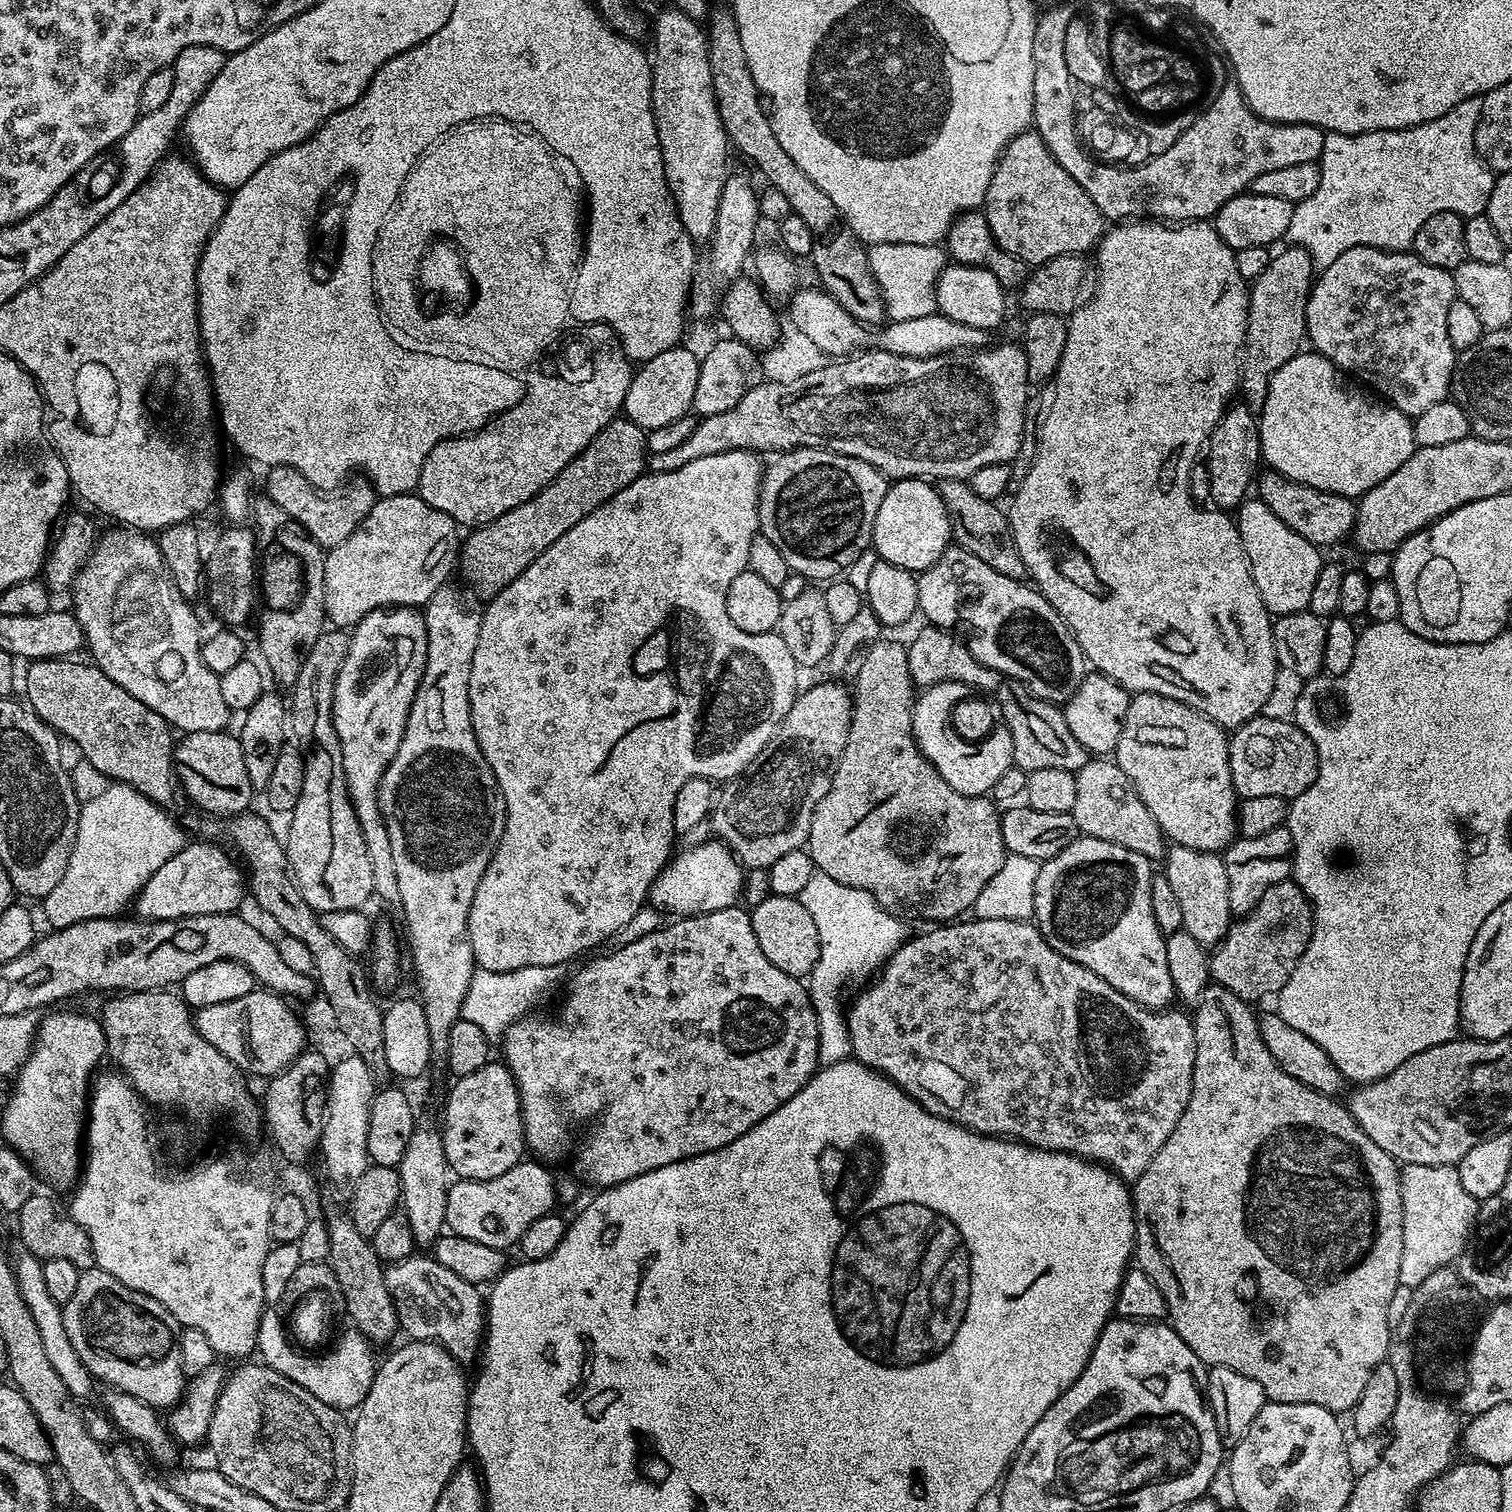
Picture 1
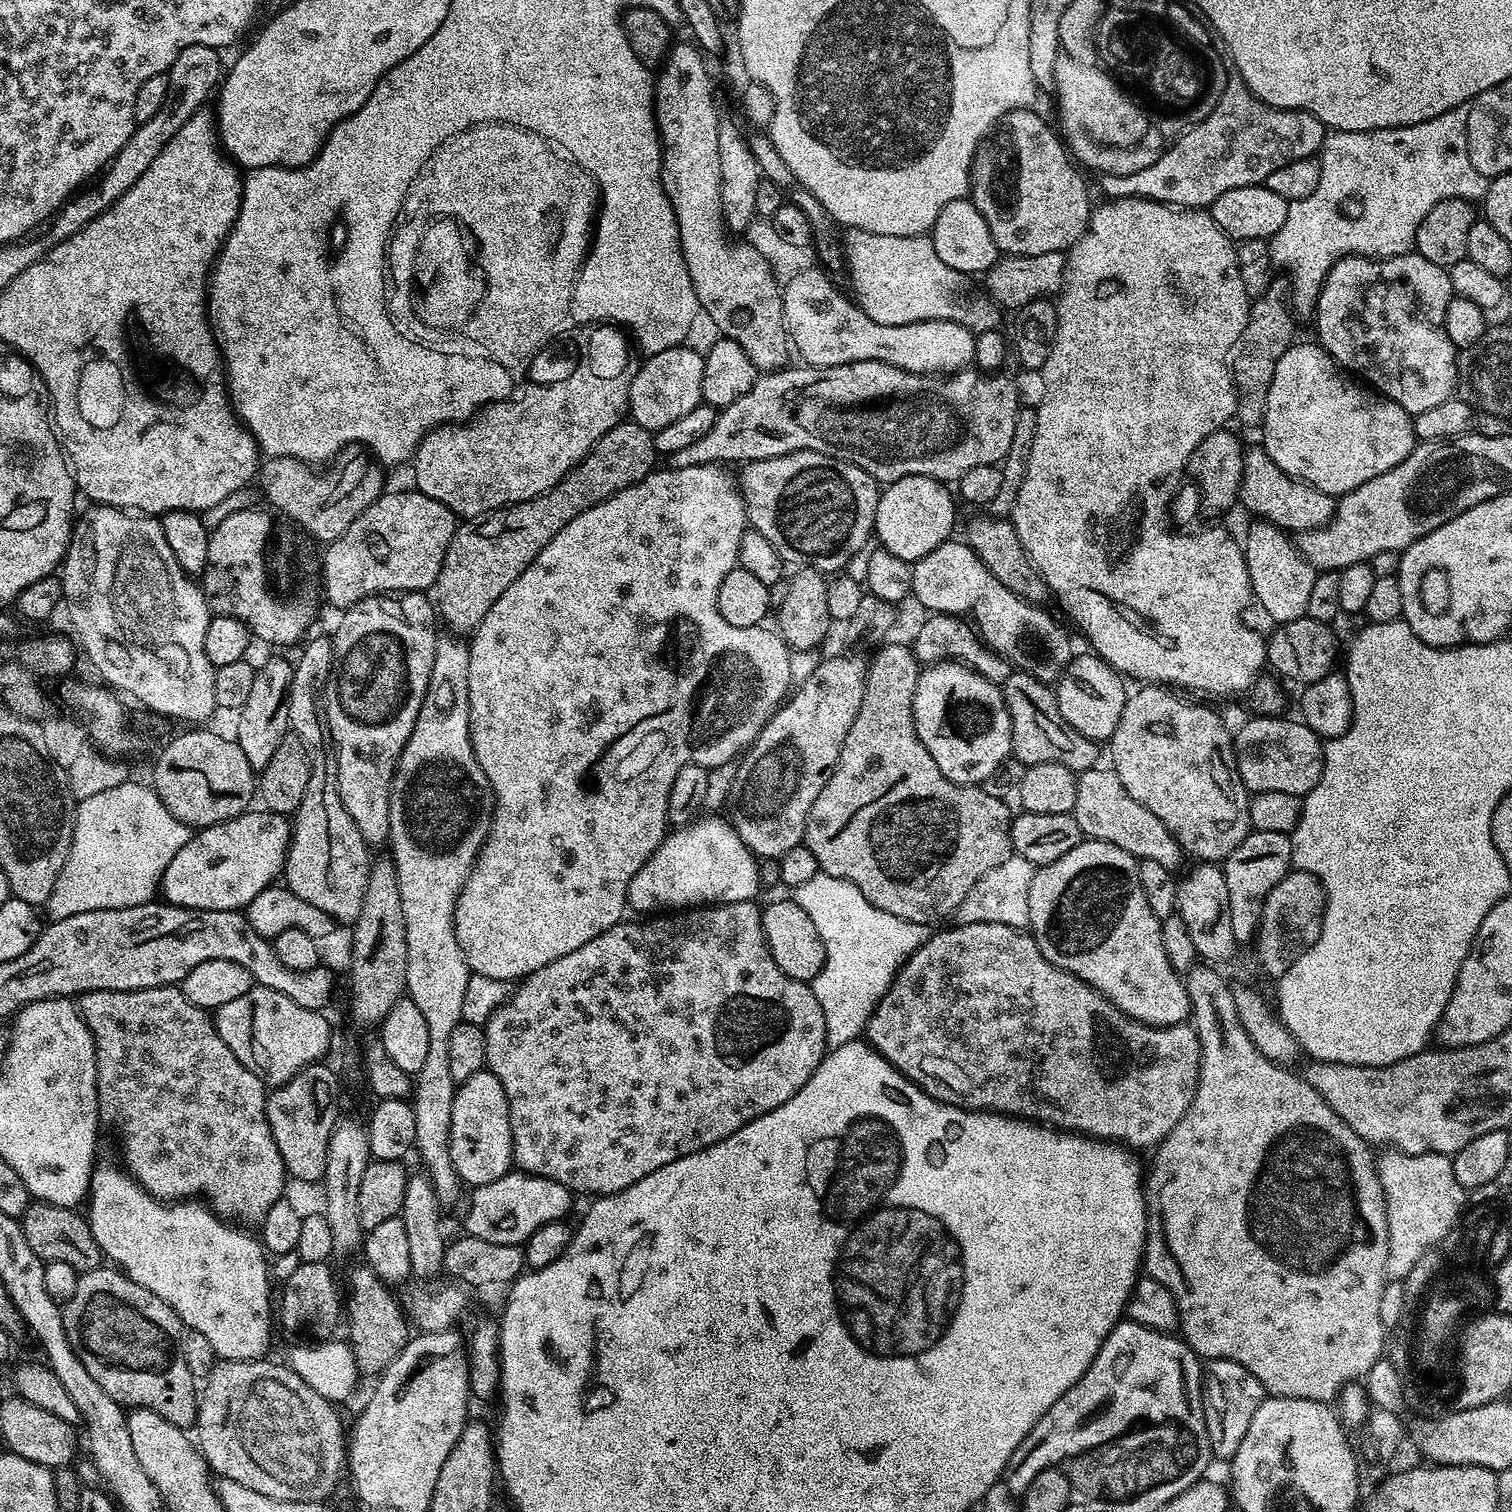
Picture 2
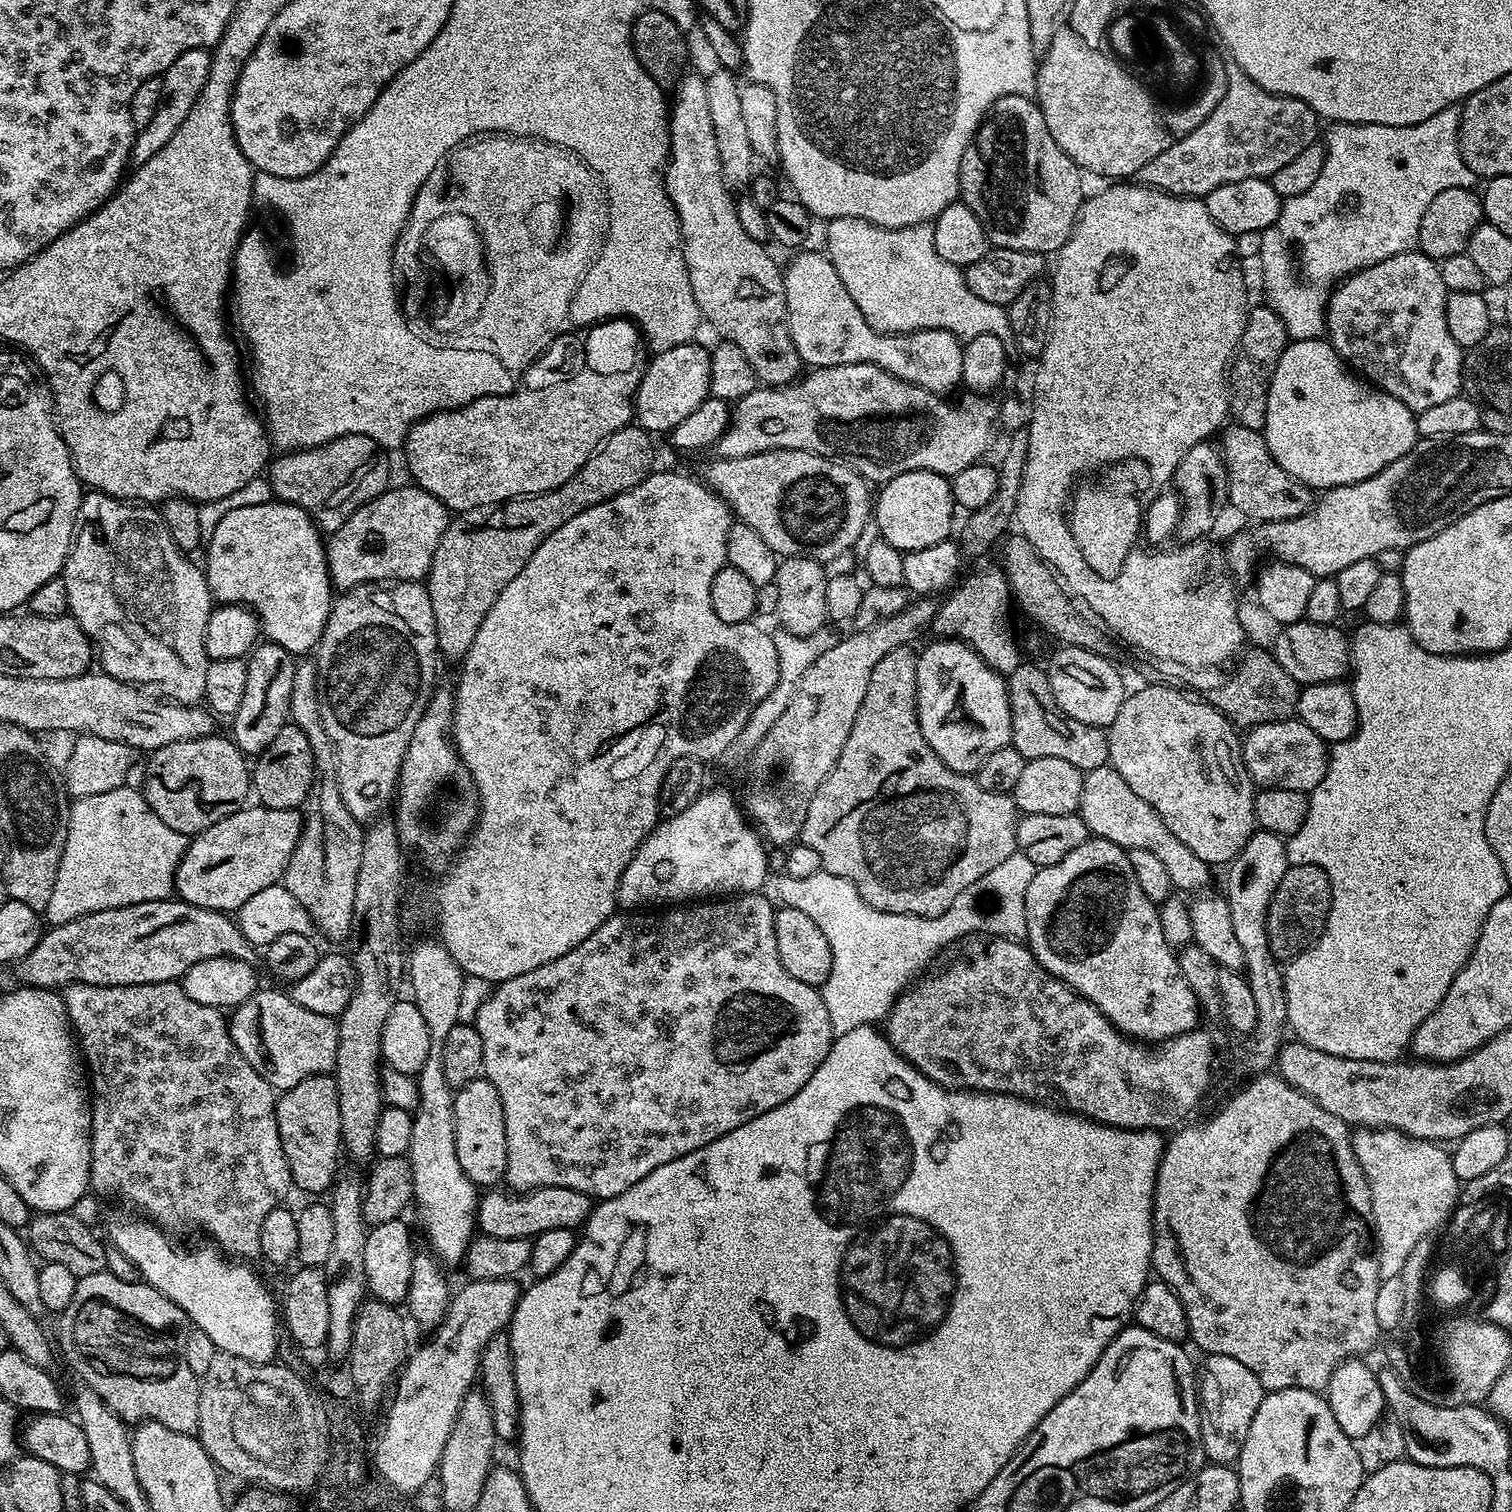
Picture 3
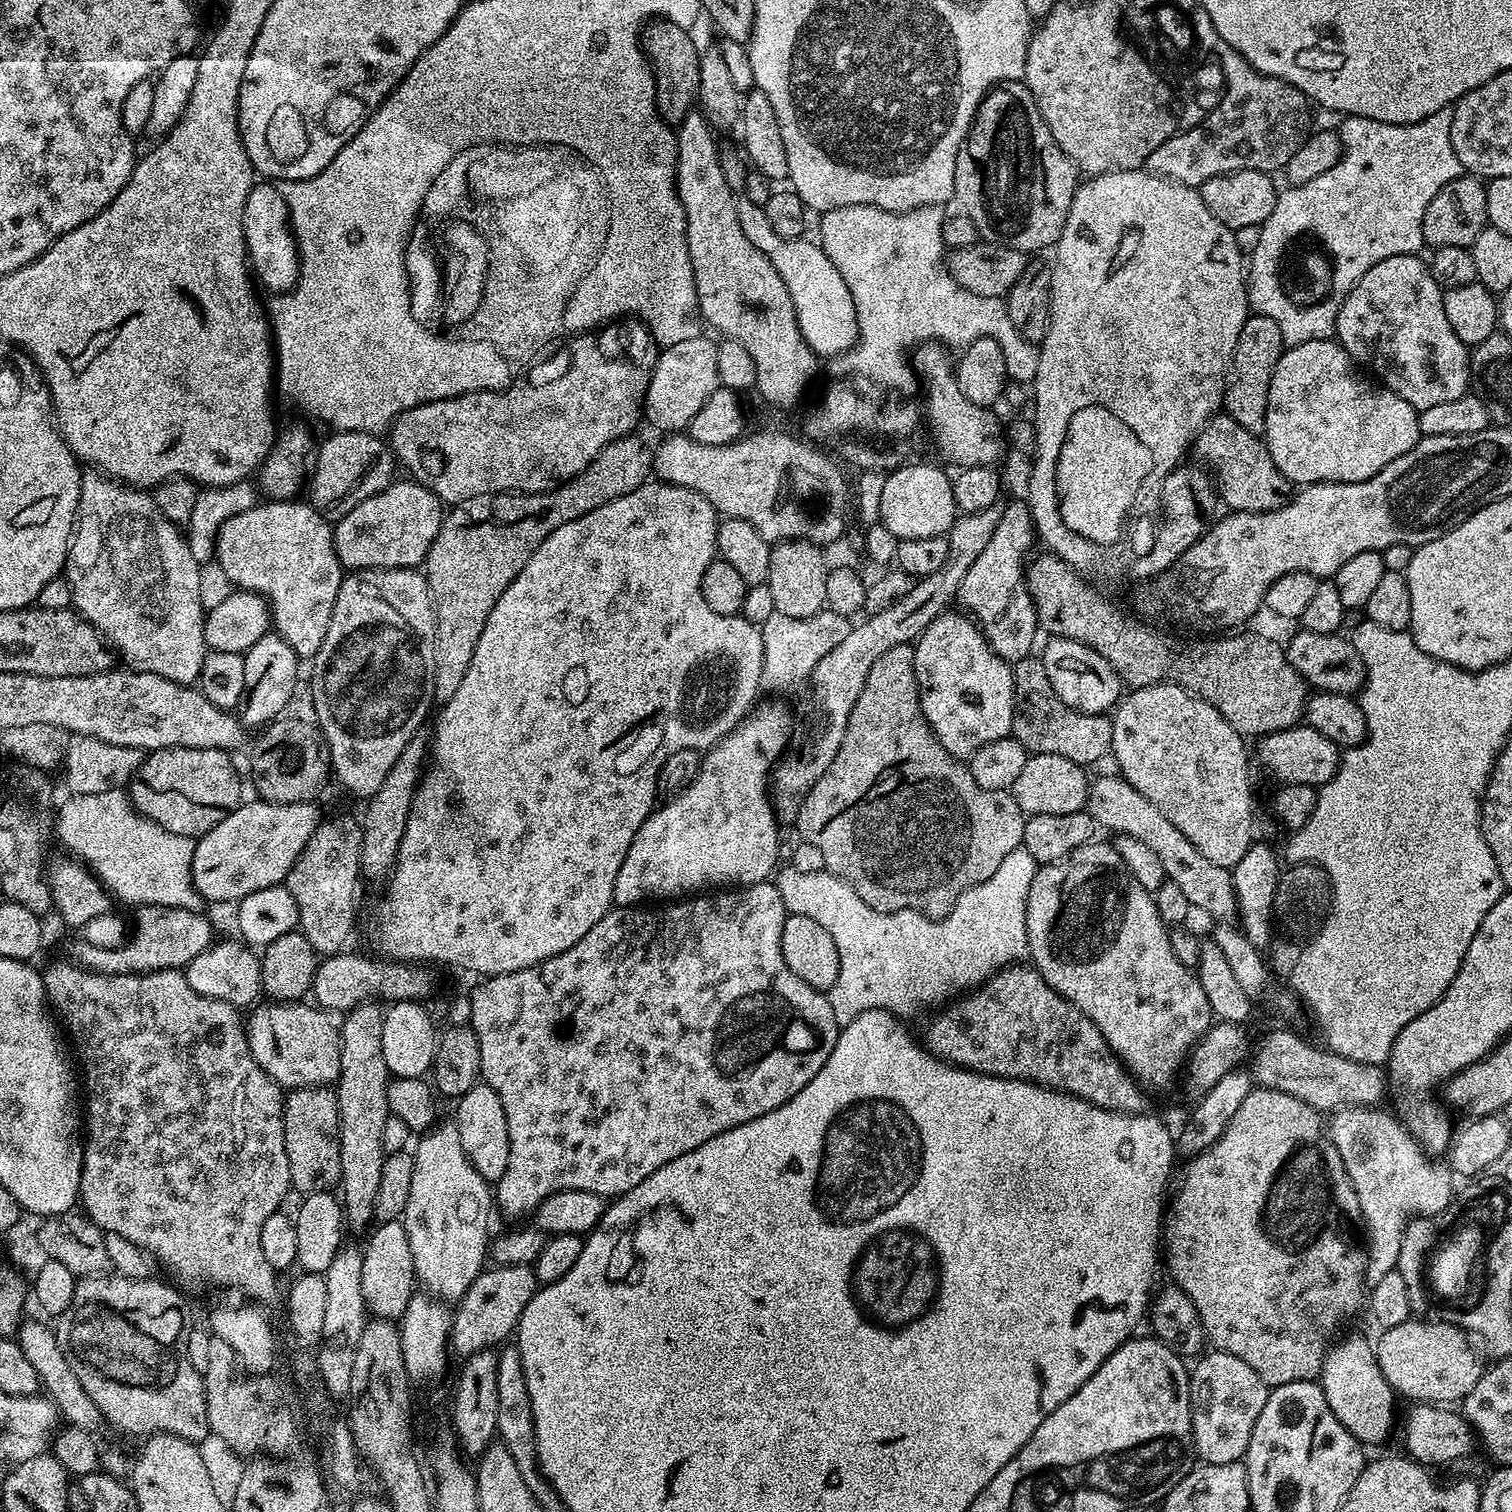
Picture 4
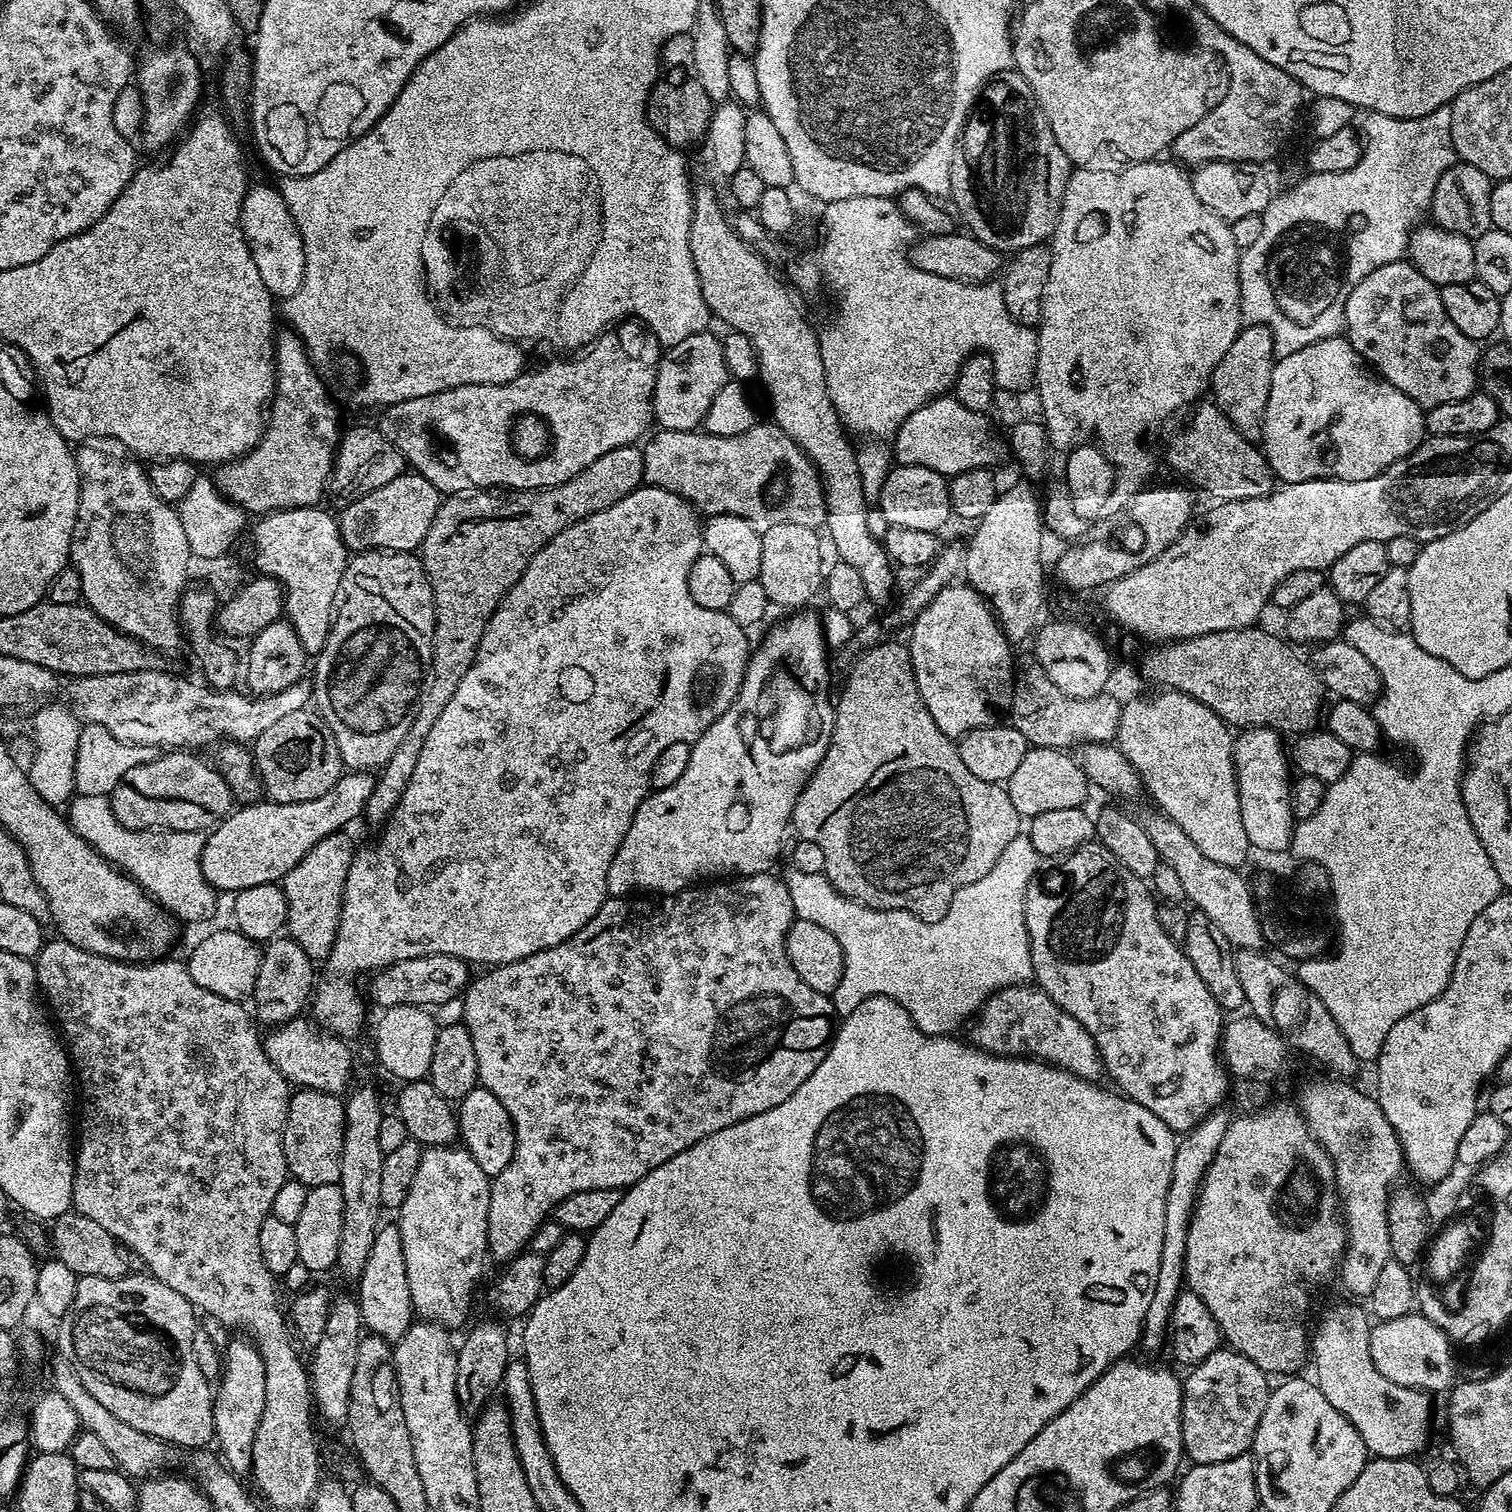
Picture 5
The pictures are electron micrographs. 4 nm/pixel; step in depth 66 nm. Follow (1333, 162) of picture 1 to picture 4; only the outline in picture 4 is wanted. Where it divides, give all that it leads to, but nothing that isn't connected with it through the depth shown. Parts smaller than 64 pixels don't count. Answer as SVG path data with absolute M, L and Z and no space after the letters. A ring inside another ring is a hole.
M1452 108L1438 110L1438 114L1413 124L1387 124L1361 116L1344 116L1341 121L1338 131L1344 152L1340 160L1314 182L1285 187L1285 192L1283 189L1277 195L1270 218L1260 225L1258 246L1254 246L1246 264L1251 311L1274 318L1288 346L1333 339L1338 310L1358 278L1386 258L1419 253L1419 248L1425 247L1422 222L1426 206L1446 182L1462 175L1458 154L1450 146Z

